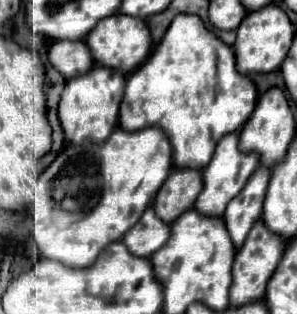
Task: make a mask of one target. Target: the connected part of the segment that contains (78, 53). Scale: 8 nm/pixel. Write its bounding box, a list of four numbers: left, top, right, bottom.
[49,40,95,78]

